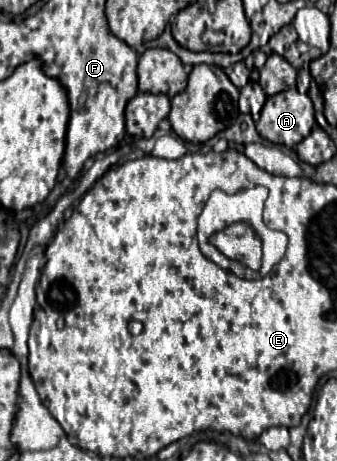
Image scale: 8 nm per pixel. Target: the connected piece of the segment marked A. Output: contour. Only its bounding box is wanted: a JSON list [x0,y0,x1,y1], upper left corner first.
[256,87,314,149]

